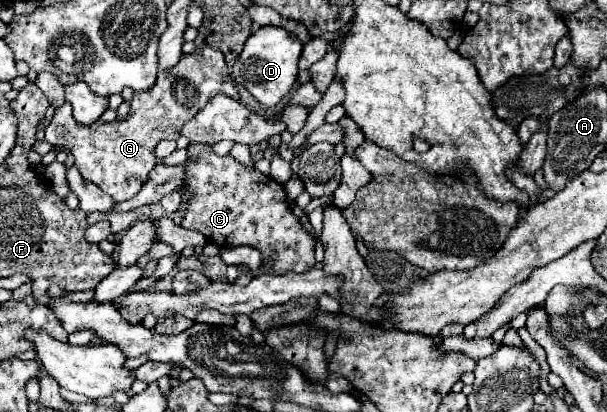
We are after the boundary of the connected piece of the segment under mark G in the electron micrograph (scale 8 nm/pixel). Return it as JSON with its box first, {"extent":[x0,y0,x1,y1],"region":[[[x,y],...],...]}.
{"extent":[46,48,240,202],"region":[[[202,48],[194,54],[182,56],[180,62],[168,72],[158,72],[158,80],[148,92],[134,92],[130,112],[124,120],[98,120],[92,126],[76,124],[76,120],[72,120],[70,104],[64,103],[46,126],[46,140],[54,146],[68,148],[76,158],[76,168],[88,182],[96,184],[116,202],[130,200],[140,191],[148,172],[157,165],[155,148],[160,140],[178,138],[184,122],[204,108],[216,94],[226,94],[232,100],[240,100],[238,90],[230,80],[224,54],[214,48]]]}

